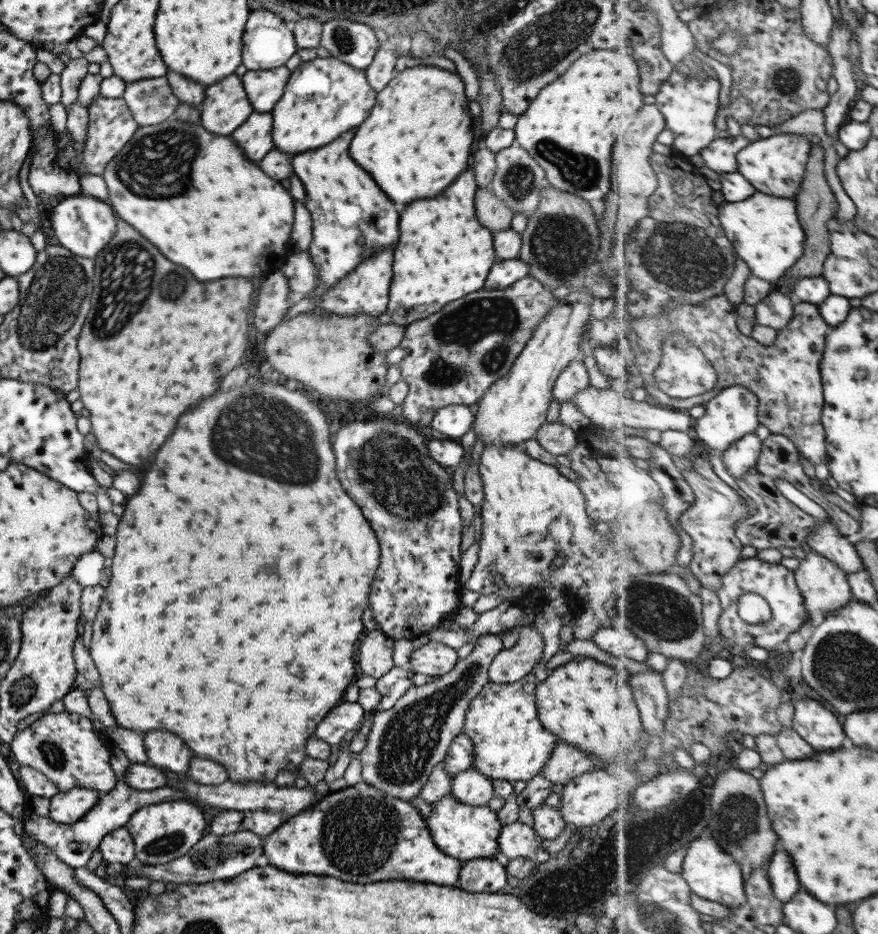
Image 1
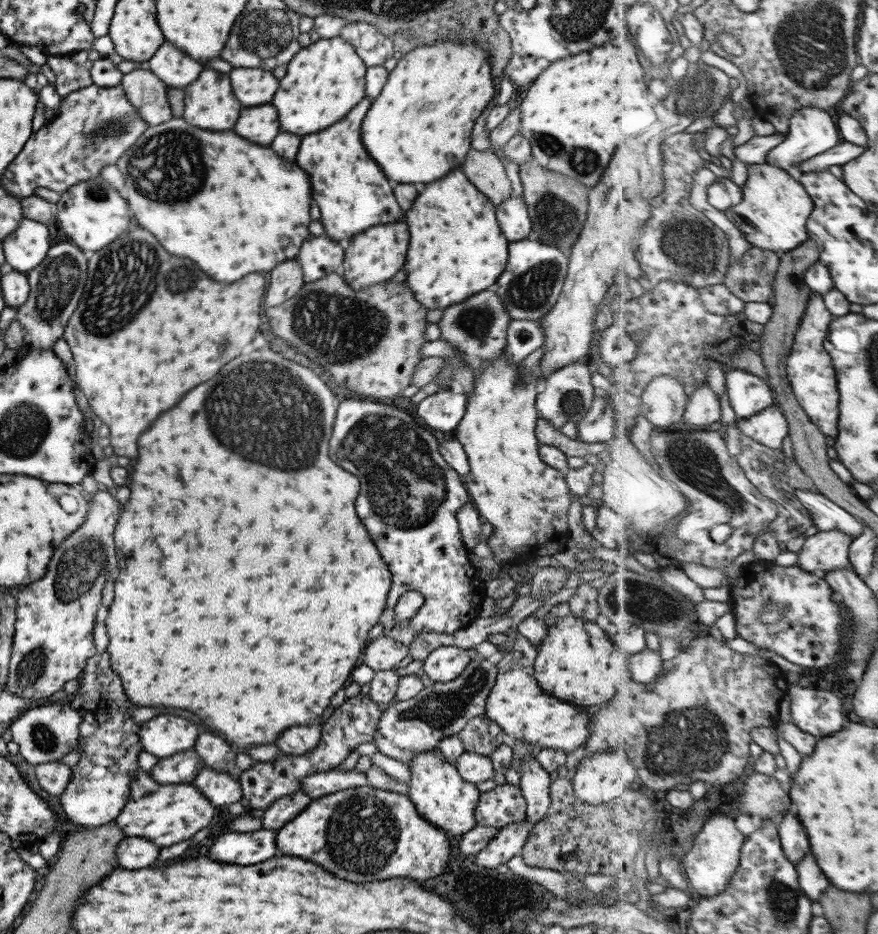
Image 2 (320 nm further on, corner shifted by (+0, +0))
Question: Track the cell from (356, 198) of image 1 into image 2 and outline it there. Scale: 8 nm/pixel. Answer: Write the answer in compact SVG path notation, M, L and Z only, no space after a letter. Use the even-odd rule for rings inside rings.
M363 97L341 120L337 120L337 124L303 136L295 158L295 162L309 172L313 200L317 202L319 222L323 225L325 236L343 245L369 227L395 222L399 216L399 206L387 186L385 176L361 144L359 126L370 101L369 97Z

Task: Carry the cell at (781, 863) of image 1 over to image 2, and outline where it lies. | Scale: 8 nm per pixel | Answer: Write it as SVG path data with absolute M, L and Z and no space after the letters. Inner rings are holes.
M795 813L784 815L784 820L780 823L780 837L787 858L796 865L803 860L805 854L811 852L811 842L809 842L807 830L799 822Z

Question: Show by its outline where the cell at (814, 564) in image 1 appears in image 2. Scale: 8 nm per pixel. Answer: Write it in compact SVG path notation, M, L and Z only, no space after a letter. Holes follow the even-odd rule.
M838 530L834 531L818 531L814 535L808 536L798 553L798 566L808 570L820 577L825 576L828 572L851 568L852 562L850 551L854 538Z

